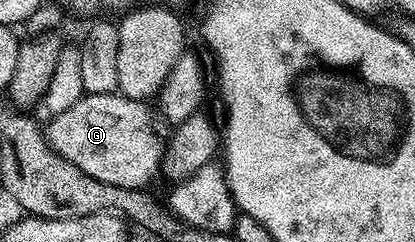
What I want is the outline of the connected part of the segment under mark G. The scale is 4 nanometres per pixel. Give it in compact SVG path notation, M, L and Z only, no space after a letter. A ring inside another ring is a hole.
M117 92L107 94L86 94L75 102L75 106L70 106L68 110L63 110L63 114L52 117L47 124L47 139L50 147L60 156L67 158L83 174L95 178L99 182L107 182L111 186L123 186L124 188L146 187L145 183L154 175L161 171L161 154L163 151L162 137L157 137L157 132L153 129L153 124L149 121L148 103L140 100L132 100L122 96Z

